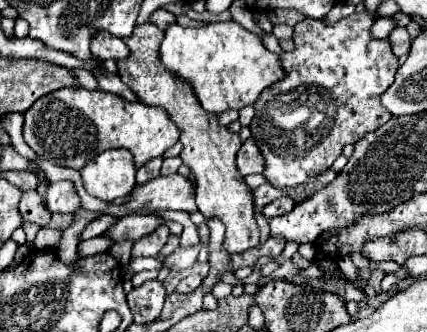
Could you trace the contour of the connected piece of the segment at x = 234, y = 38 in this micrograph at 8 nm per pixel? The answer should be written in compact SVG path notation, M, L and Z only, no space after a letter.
M235 21L209 23L199 29L187 29L179 23L169 25L161 43L161 61L171 73L187 79L201 107L215 115L227 109L239 111L245 105L253 105L263 89L285 77L279 57L267 51L255 33L243 29Z

